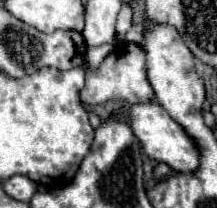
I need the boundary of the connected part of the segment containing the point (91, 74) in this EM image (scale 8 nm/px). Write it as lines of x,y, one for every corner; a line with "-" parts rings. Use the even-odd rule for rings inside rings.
121,43
111,51
103,65
95,69
85,69
85,85
79,95
83,105
99,105
107,101
125,101
125,103
151,103
155,93
145,77
145,51
135,43

